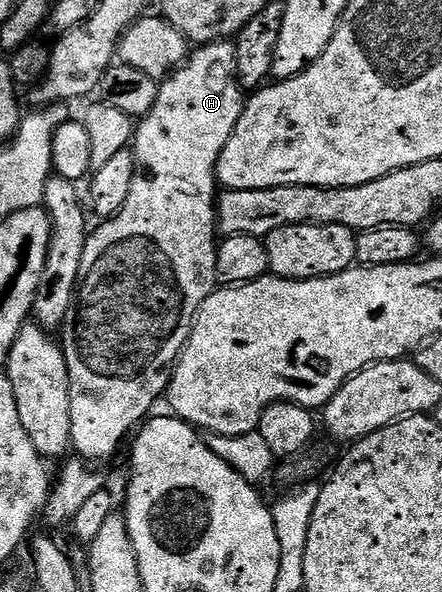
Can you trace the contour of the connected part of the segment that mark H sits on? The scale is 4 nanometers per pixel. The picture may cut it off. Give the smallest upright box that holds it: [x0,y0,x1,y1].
[60,40,244,462]

